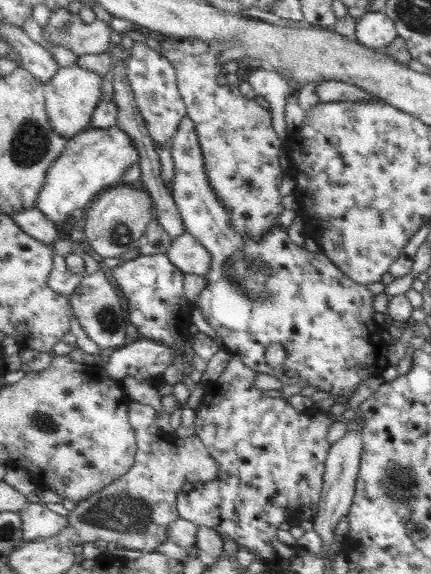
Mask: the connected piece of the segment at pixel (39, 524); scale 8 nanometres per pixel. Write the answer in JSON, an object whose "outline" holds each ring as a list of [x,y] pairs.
{"outline":[[[31,504],[21,512],[25,542],[35,542],[39,538],[51,538],[67,530],[69,516],[51,510],[47,504]]]}

